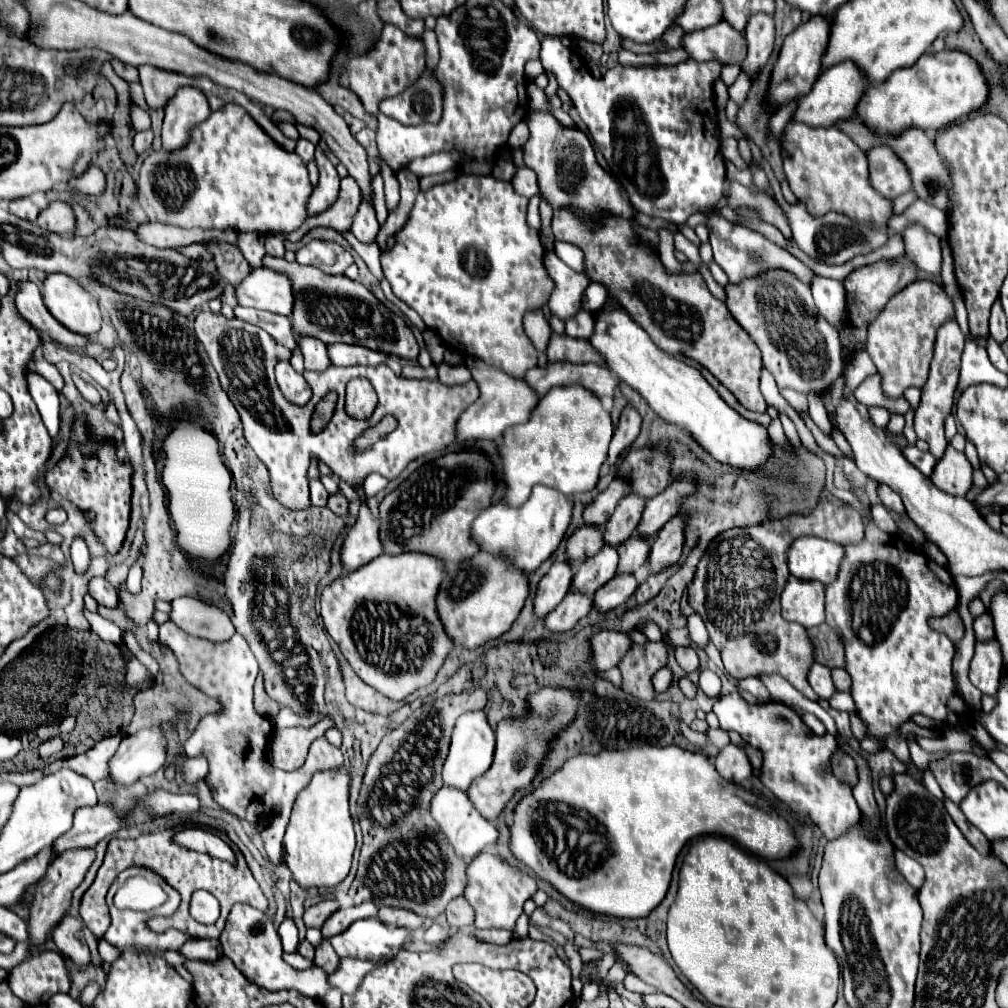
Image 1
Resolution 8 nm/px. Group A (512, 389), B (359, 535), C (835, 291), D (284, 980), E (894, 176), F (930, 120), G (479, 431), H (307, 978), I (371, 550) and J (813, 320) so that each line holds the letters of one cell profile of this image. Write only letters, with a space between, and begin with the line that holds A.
A G
B I
C
D H
E
F
J

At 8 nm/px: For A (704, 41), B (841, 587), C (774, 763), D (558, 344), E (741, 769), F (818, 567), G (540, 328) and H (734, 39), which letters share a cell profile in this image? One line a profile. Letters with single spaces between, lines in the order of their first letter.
A H
B
C
D
E
F
G

